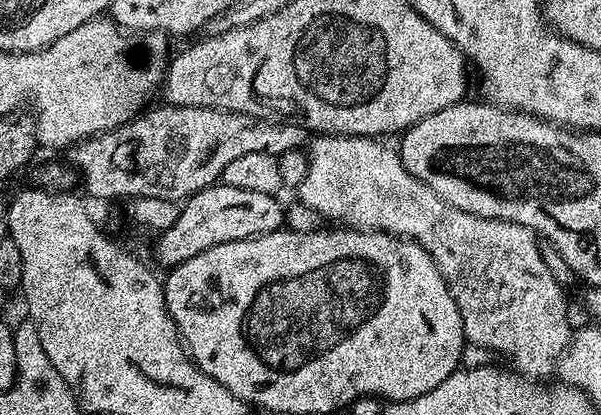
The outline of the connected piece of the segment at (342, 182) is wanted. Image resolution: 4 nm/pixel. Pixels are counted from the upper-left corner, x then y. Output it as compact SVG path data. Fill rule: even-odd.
M321 134L316 137L317 140L308 145L307 152L309 158L309 173L305 178L303 178L303 182L299 185L297 189L295 189L296 195L298 196L300 203L306 204L307 206L311 206L311 210L315 210L317 213L322 216L326 221L329 222L336 222L338 225L341 226L348 226L350 228L359 228L367 232L390 232L392 236L404 236L406 238L411 238L415 241L416 244L421 244L423 246L423 250L427 250L427 254L430 256L434 262L437 263L437 269L441 272L441 277L445 279L445 285L449 288L449 293L457 299L457 305L459 306L459 314L463 318L463 330L465 331L465 338L468 343L474 344L475 346L479 346L480 348L485 348L487 351L491 351L496 354L498 357L501 356L510 356L513 359L513 364L511 363L512 371L519 372L523 376L528 376L530 380L540 381L542 378L549 378L545 376L553 376L556 366L557 360L561 357L564 357L566 354L566 349L570 344L570 337L571 337L571 329L569 326L569 314L565 309L567 303L567 292L566 289L562 288L560 284L555 282L555 278L551 278L551 270L547 270L546 264L543 262L543 254L539 254L539 240L538 237L533 233L530 228L524 228L522 224L516 224L515 222L507 222L506 220L492 220L491 218L482 218L481 216L476 216L475 214L471 214L470 212L464 212L463 210L459 210L458 208L452 208L446 200L443 198L439 198L439 194L435 194L435 190L431 190L426 186L423 182L419 182L419 178L415 178L412 176L409 171L407 171L403 165L401 164L401 157L398 155L396 151L393 152L389 148L384 148L382 141L377 138L370 138L368 136L331 136L328 134Z

